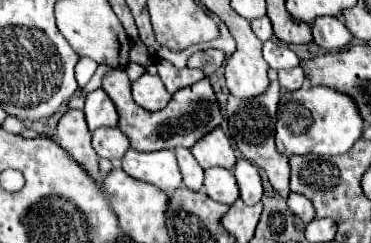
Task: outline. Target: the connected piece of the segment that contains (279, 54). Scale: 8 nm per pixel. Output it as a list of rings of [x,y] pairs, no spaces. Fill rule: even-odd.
[[[265,41],[263,43],[263,57],[265,61],[269,63],[271,69],[293,69],[301,63],[301,59],[285,45],[285,43],[279,43],[279,41]]]

